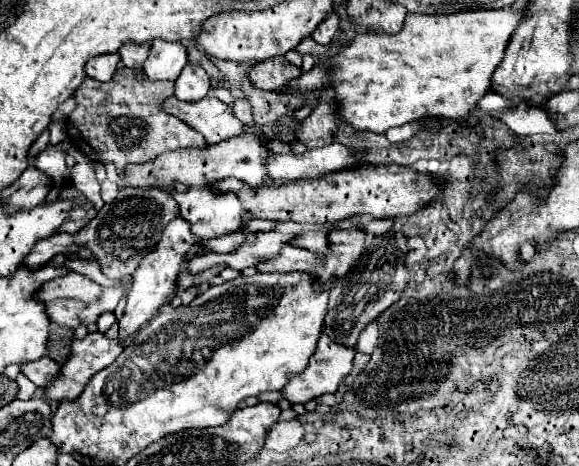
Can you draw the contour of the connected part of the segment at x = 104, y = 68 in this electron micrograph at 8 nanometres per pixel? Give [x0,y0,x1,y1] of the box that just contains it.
[85,53,119,81]

